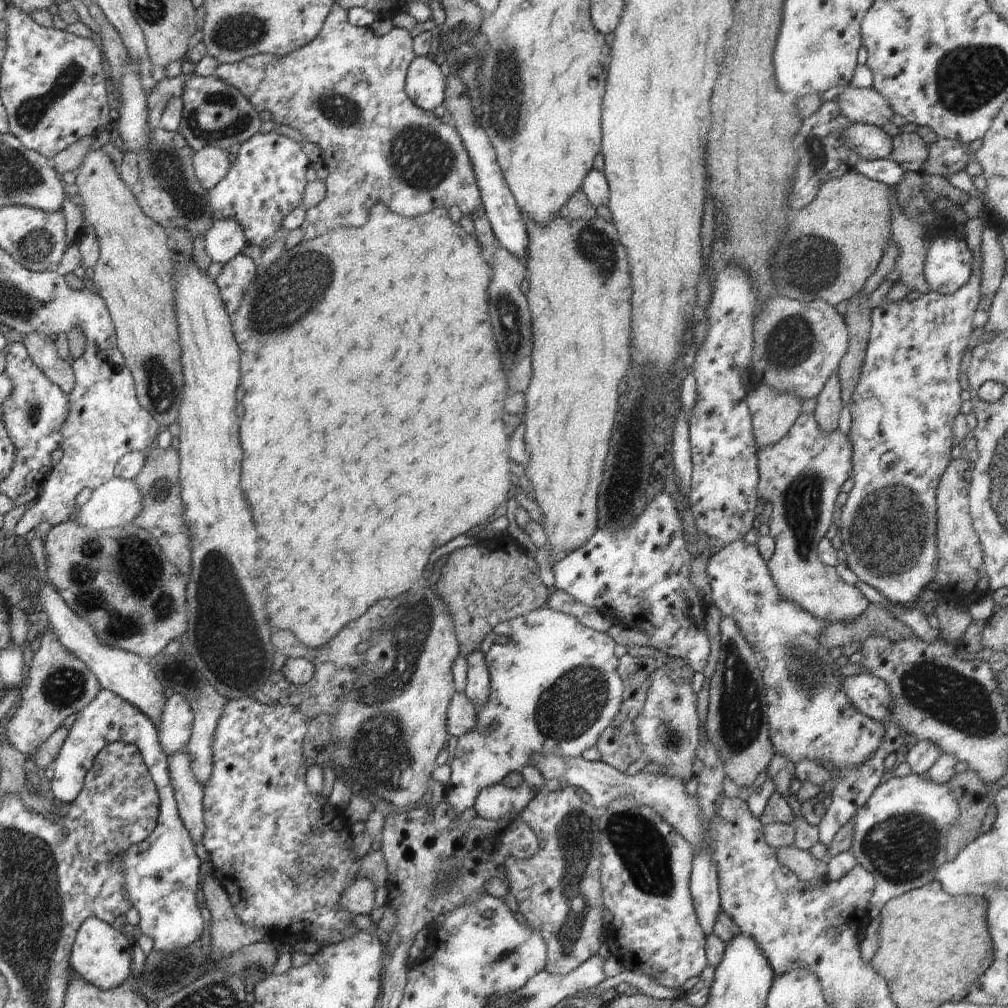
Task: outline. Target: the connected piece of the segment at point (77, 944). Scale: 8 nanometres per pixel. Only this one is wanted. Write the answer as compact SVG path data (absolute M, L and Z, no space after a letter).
M90 916L78 928L69 958L71 972L100 990L114 990L132 977L132 943L103 920Z

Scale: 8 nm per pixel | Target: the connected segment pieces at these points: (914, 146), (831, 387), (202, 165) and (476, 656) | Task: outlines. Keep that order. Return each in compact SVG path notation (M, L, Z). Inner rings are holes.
M900 132L891 140L892 152L889 159L906 171L924 176L924 163L928 160L929 145L917 133Z
M834 372L826 381L822 392L816 396L814 418L824 434L839 430L838 419L842 410L841 384L838 372Z
M205 146L196 151L192 158L198 182L209 191L216 186L230 170L229 151L215 146Z
M474 650L465 659L467 677L463 694L473 705L484 706L488 702L488 692L490 692L489 667L485 661L485 654L481 650Z

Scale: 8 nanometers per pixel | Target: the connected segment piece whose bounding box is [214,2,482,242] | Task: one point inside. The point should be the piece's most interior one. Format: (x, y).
(345, 91)

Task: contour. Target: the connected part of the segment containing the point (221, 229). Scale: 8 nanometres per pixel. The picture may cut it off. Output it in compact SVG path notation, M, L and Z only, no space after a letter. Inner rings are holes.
M232 218L213 221L205 234L206 254L212 258L212 262L218 262L218 264L225 265L230 262L242 252L246 244L242 226Z

